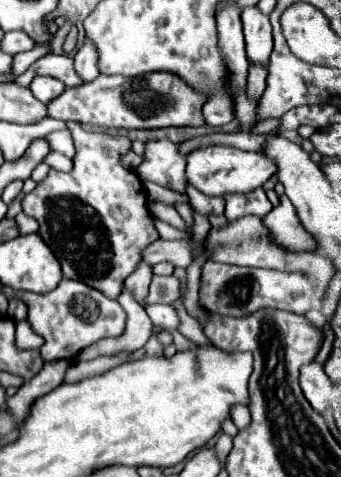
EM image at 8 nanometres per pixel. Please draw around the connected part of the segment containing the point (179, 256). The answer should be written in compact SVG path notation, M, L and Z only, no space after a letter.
M158 239L158 241L154 241L142 249L142 259L148 265L170 261L170 263L186 269L192 261L192 255L194 255L194 241L192 239L188 239L188 241Z

